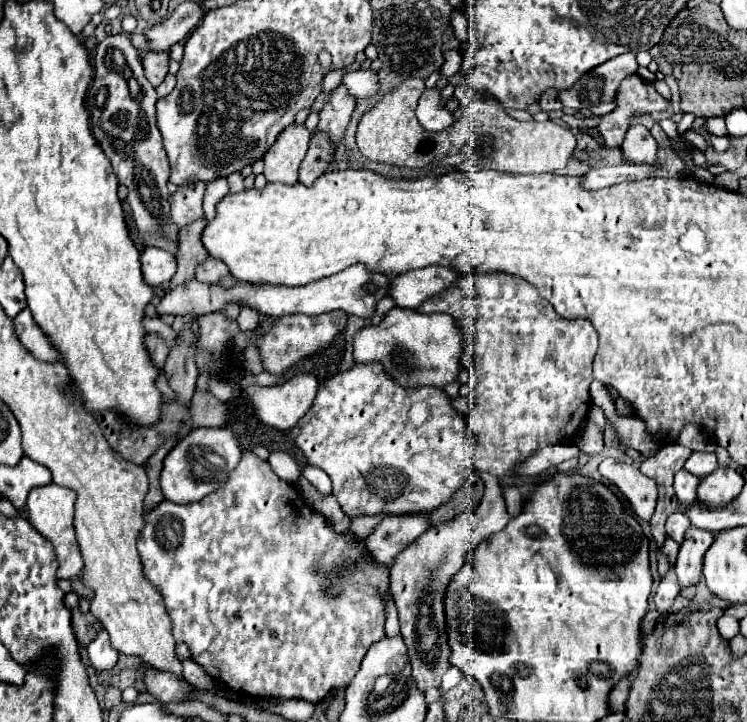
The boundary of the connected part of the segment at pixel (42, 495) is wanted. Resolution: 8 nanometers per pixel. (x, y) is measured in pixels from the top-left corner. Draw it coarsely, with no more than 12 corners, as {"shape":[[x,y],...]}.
{"shape":[[31,490],[27,520],[53,544],[57,578],[81,574],[75,492]]}

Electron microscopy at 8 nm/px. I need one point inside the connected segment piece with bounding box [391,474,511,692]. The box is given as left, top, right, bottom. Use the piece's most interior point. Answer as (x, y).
(420, 575)

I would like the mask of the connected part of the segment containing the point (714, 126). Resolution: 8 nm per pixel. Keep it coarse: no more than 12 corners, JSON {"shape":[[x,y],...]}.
{"shape":[[723,117],[709,118],[706,129],[717,136],[727,134]]}

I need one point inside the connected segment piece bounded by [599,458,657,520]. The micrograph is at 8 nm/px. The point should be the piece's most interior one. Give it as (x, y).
(641, 491)

